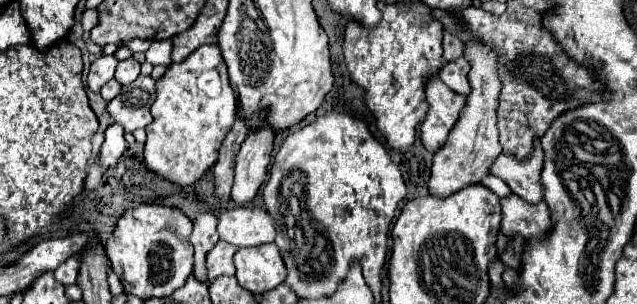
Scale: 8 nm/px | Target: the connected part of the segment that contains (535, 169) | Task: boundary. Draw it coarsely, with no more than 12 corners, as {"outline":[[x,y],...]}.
{"outline":[[540,139],[530,159],[500,153],[490,167],[524,201],[542,201]]}

